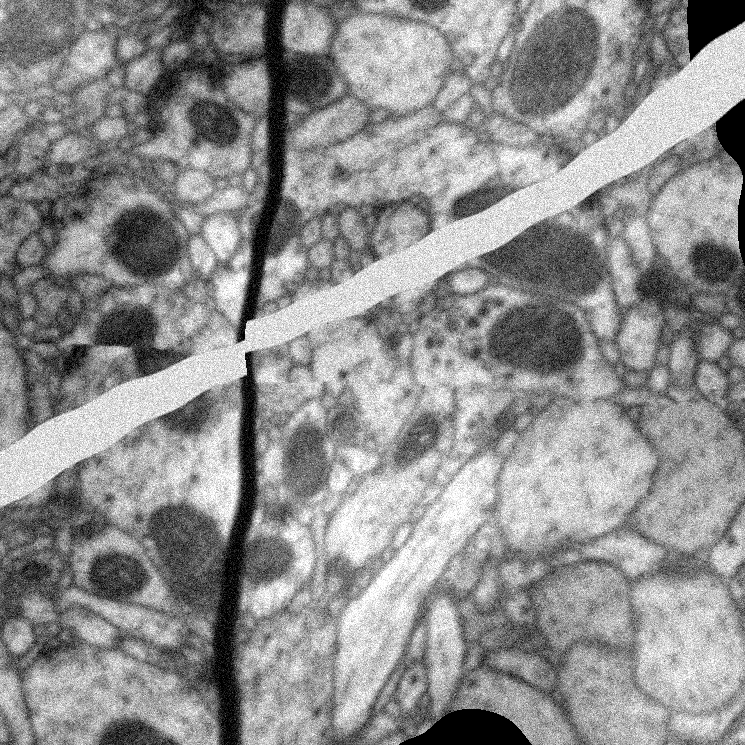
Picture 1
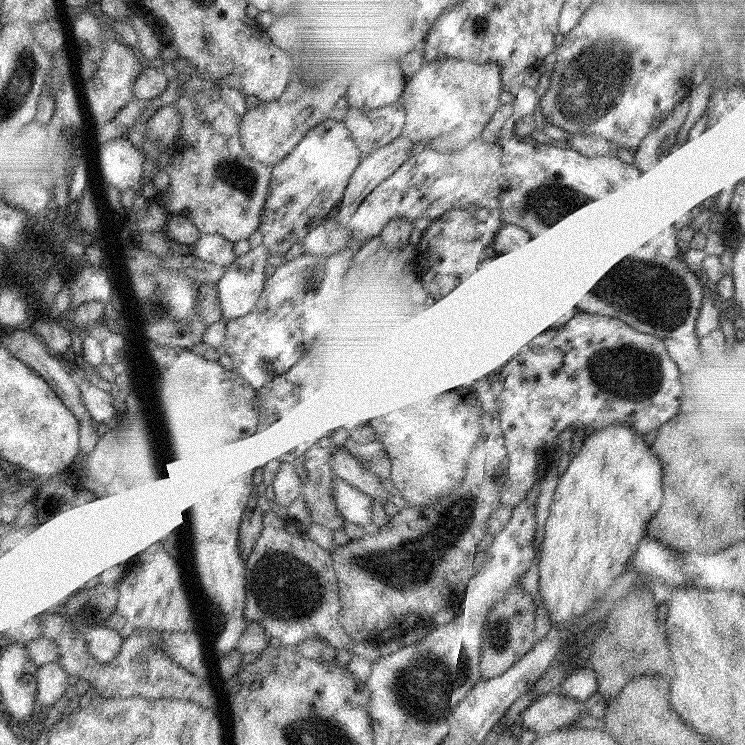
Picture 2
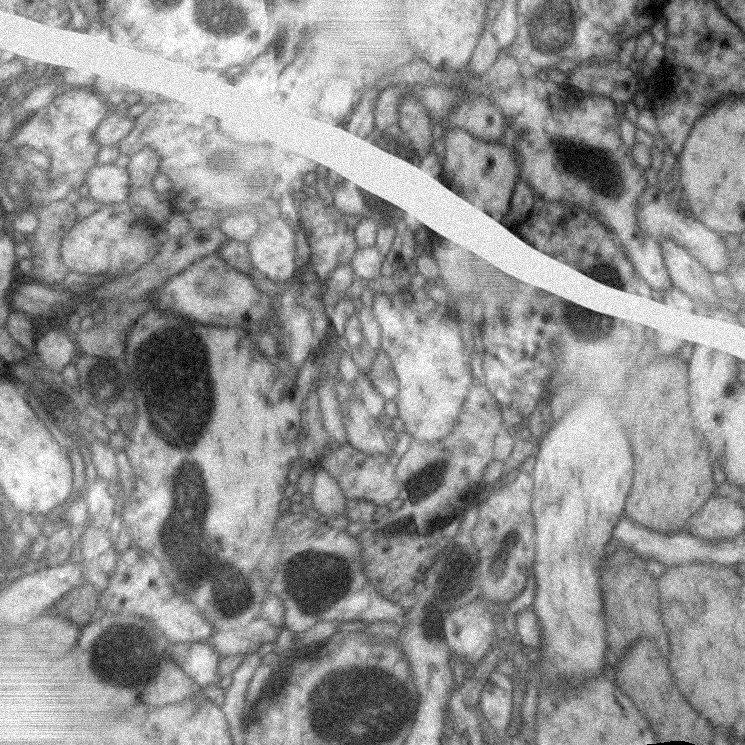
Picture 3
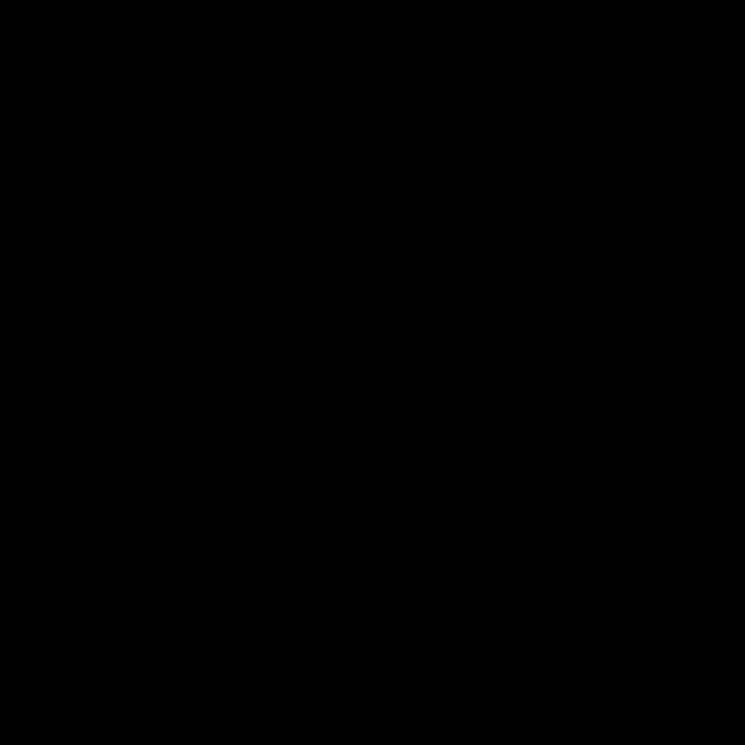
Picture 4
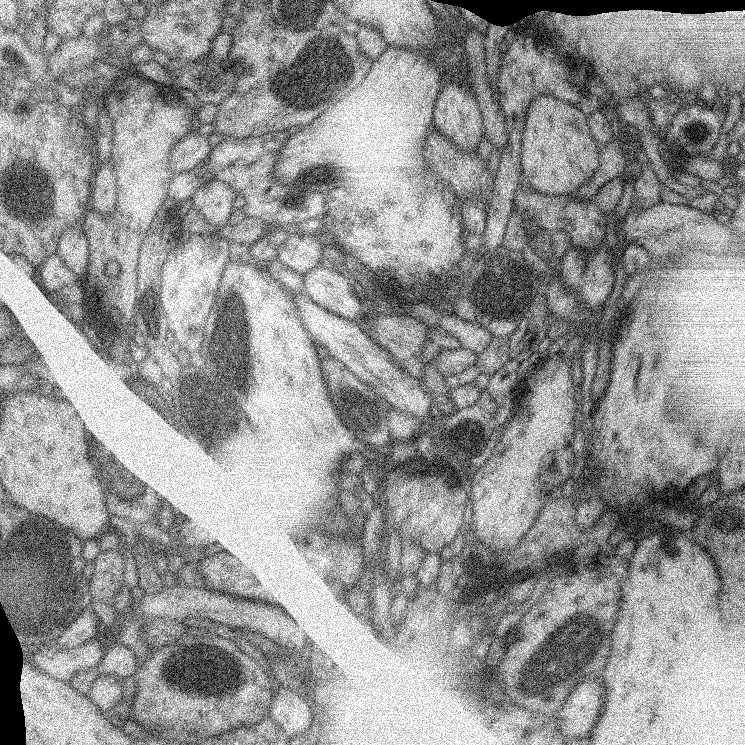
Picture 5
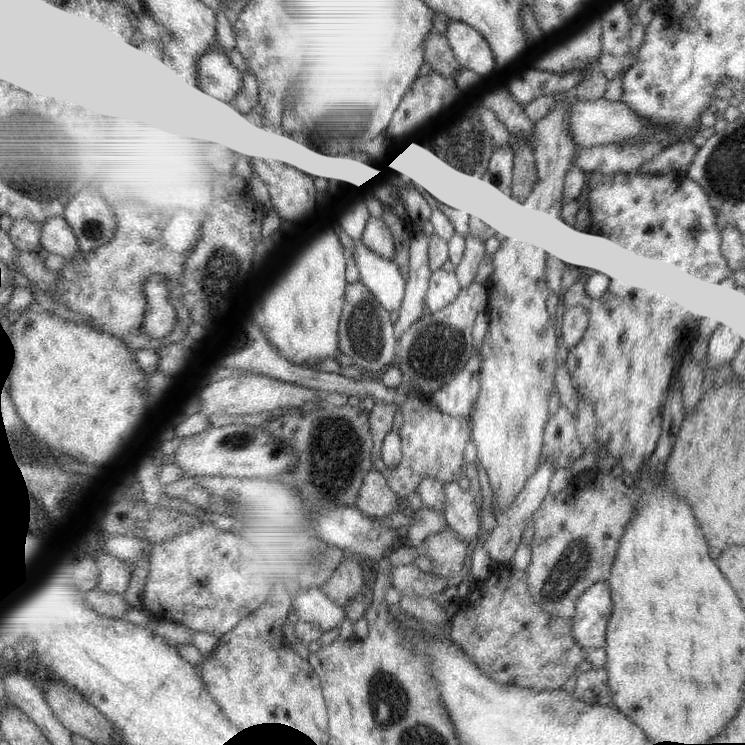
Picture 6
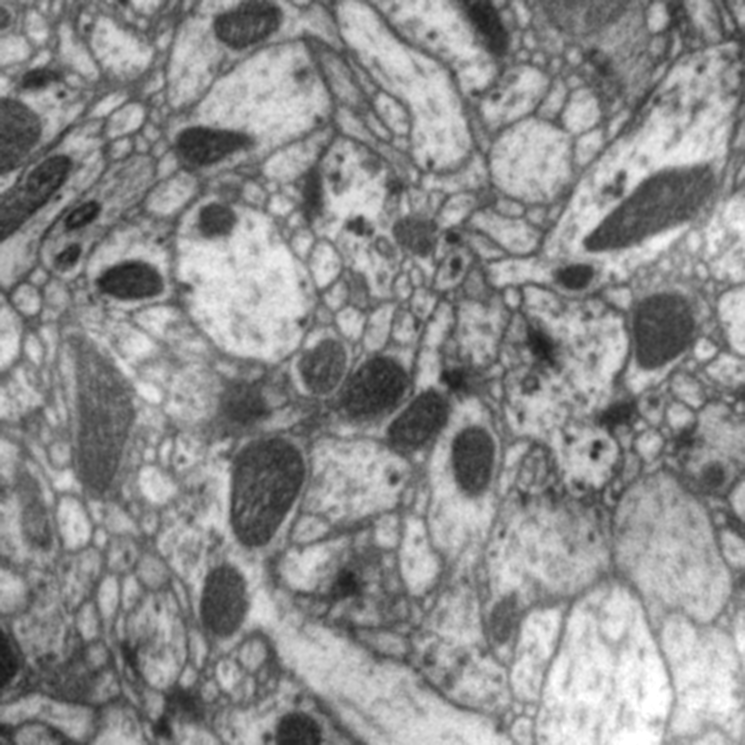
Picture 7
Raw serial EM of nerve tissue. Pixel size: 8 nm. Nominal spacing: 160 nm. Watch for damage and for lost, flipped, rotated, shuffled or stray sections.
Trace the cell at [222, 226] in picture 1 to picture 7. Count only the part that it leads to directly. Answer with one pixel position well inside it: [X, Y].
[325, 265]

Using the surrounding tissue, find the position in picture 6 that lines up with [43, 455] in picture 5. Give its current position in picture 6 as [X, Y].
[72, 400]

